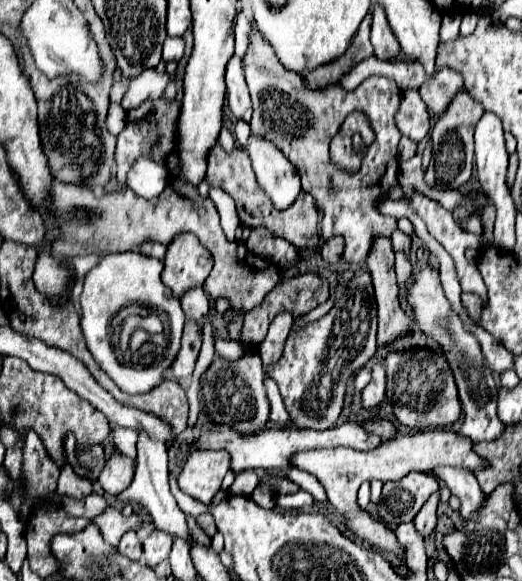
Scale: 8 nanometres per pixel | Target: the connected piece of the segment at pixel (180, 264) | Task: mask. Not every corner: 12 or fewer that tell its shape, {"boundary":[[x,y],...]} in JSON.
{"boundary":[[193,233],[167,247],[163,283],[175,297],[205,283],[211,255]]}

